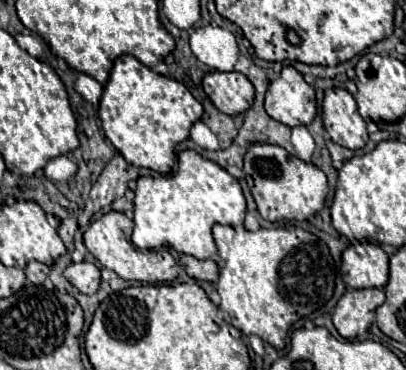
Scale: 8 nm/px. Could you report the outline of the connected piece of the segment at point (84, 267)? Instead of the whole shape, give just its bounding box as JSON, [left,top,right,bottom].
[65,261,101,295]

